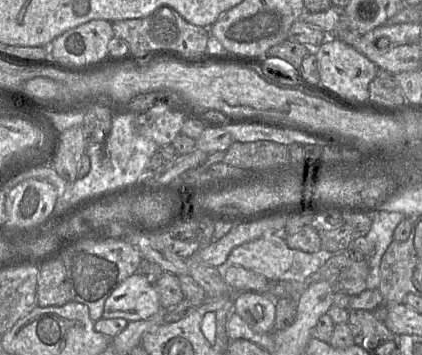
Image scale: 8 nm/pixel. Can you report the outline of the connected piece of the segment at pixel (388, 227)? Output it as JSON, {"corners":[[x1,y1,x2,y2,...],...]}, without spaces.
{"corners":[[381,209,371,211,372,226,366,239,373,247,373,254,369,258,369,273,366,278,367,289,378,289,380,285,381,259,391,244,393,233,397,225,406,217,400,212,390,212]]}

